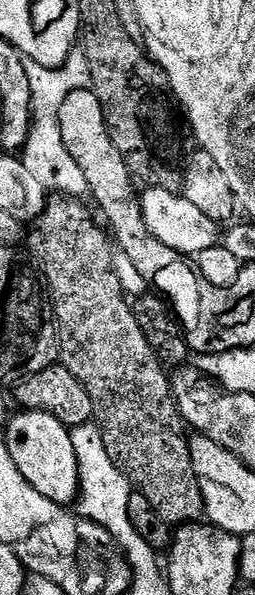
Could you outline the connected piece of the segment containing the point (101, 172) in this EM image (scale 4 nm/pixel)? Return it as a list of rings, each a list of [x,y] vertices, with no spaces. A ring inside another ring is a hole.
[[[87,88],[69,94],[61,105],[60,126],[66,150],[85,174],[90,198],[92,197],[99,204],[109,204],[115,196],[111,190],[126,192],[133,186],[131,171],[125,166],[125,158],[121,158],[117,146],[113,146],[113,138],[107,129],[105,114],[101,110],[101,102],[95,92]]]

